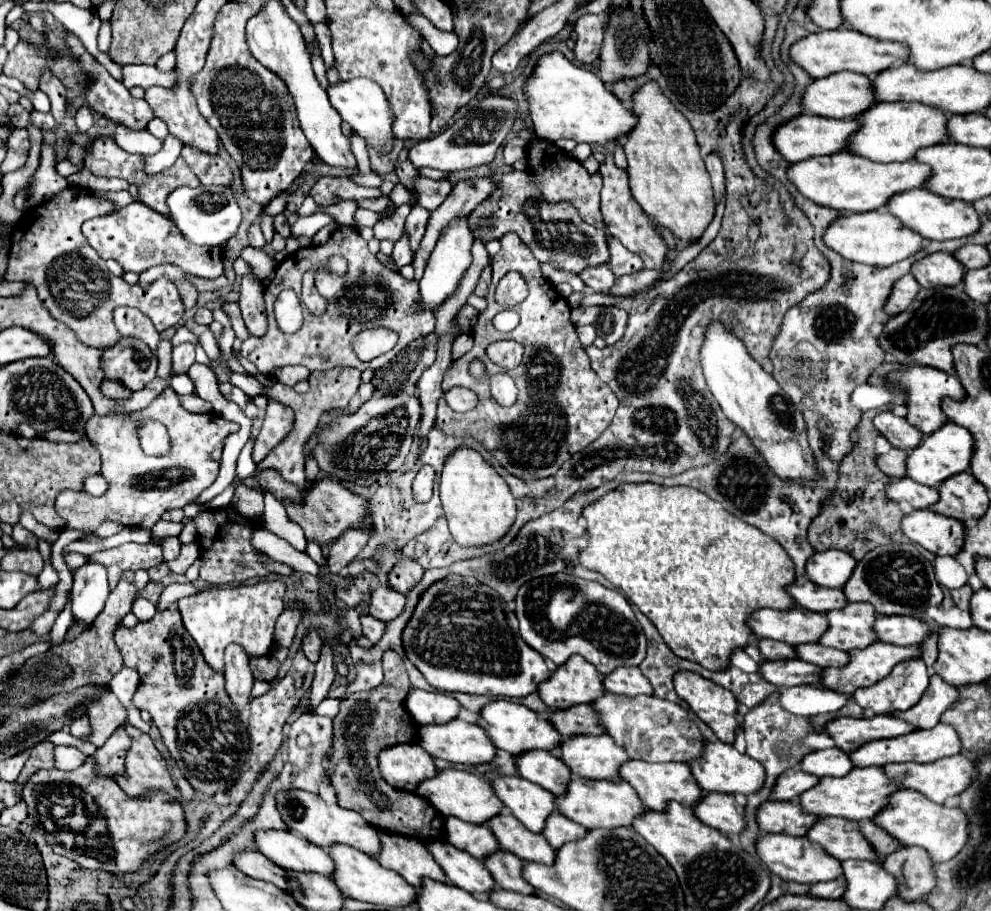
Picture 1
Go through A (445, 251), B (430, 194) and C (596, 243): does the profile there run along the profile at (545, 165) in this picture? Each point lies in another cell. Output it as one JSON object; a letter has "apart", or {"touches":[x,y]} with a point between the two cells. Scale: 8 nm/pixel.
{"A":"apart","B":"apart","C":{"touches":[563,200]}}

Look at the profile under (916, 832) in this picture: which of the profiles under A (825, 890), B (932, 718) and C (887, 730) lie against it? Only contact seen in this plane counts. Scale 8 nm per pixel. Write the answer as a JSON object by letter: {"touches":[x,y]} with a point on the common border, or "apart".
{"A":"apart","B":"apart","C":"apart"}

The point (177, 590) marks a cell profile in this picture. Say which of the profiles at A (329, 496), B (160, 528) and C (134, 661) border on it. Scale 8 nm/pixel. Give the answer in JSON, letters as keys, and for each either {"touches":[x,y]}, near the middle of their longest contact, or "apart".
{"A":"apart","B":"apart","C":{"touches":[165,609]}}

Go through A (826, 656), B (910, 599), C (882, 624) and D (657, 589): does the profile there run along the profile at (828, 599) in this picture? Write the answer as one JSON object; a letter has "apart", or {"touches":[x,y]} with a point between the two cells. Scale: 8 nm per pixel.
{"A":"apart","B":{"touches":[845,594]},"C":"apart","D":{"touches":[790,594]}}

